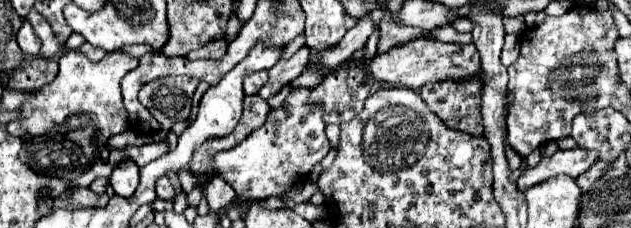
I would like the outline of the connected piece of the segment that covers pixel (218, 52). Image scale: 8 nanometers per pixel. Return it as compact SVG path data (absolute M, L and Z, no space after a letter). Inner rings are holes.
M212 40L212 44L204 44L204 48L192 50L188 54L188 60L198 60L198 58L212 58L212 60L220 60L226 54L226 40Z

